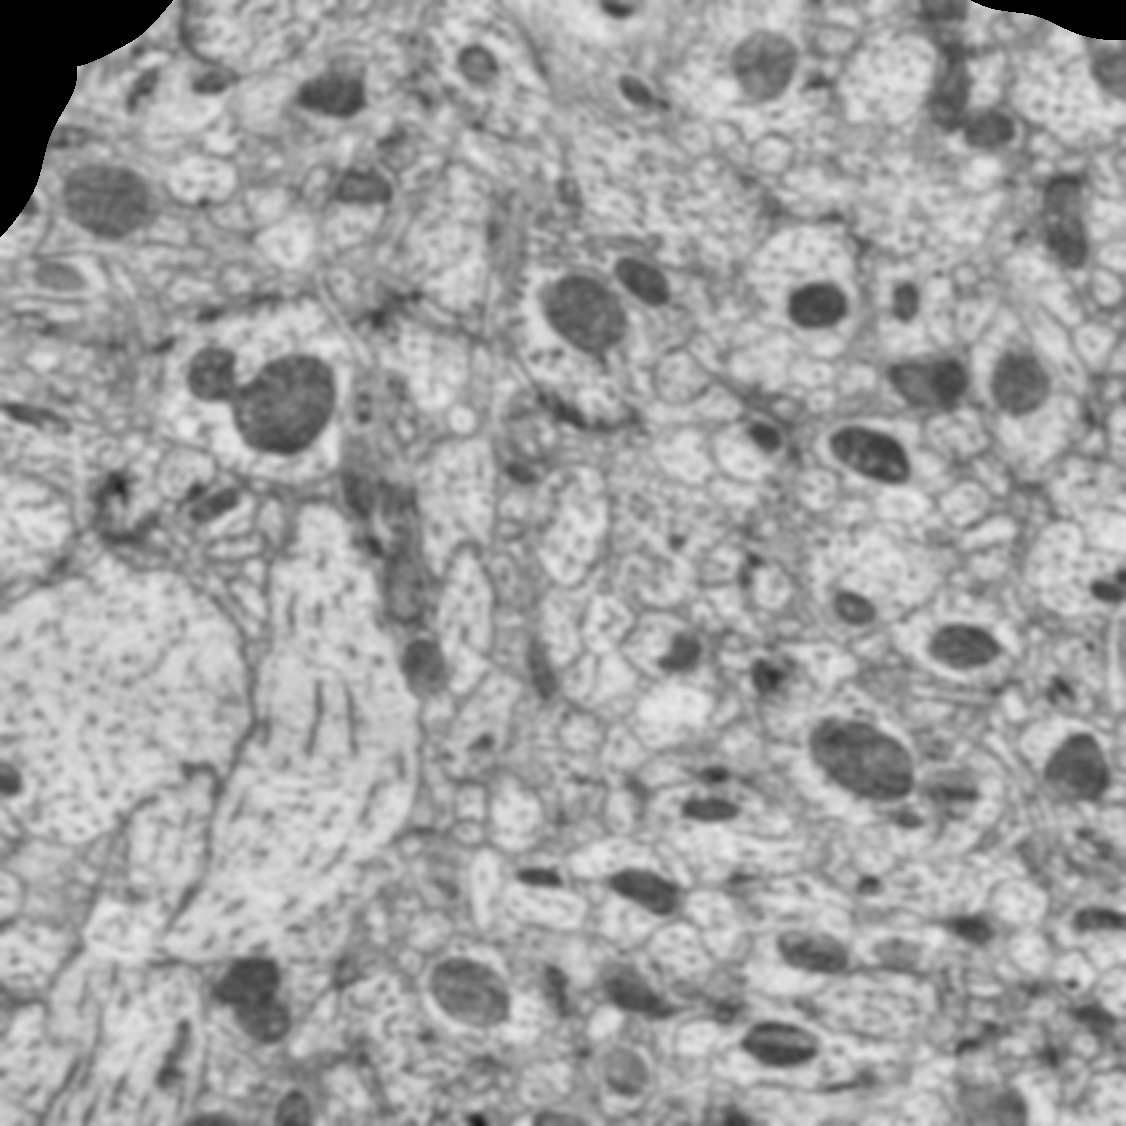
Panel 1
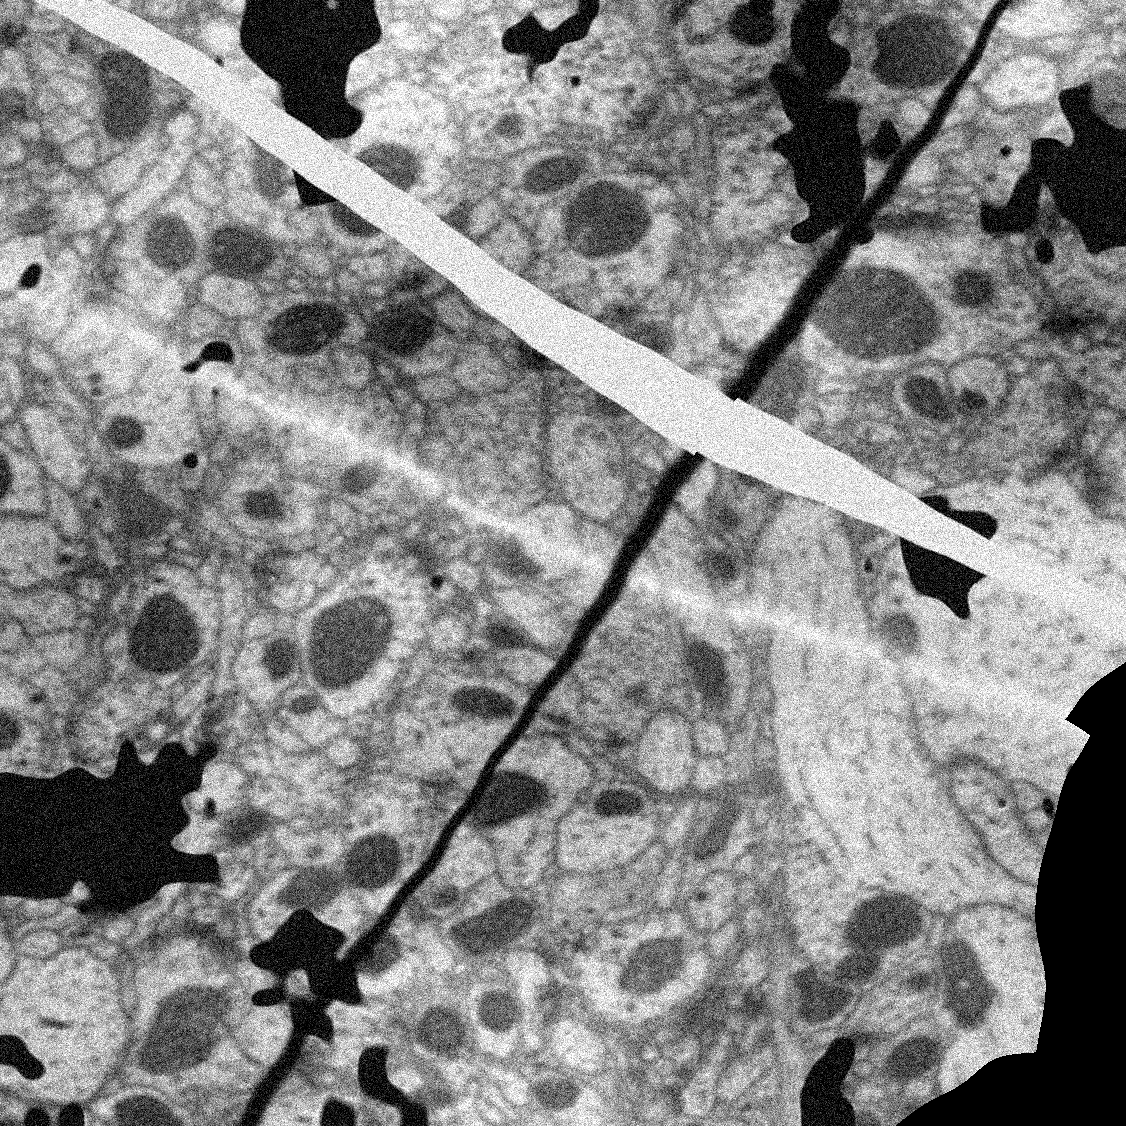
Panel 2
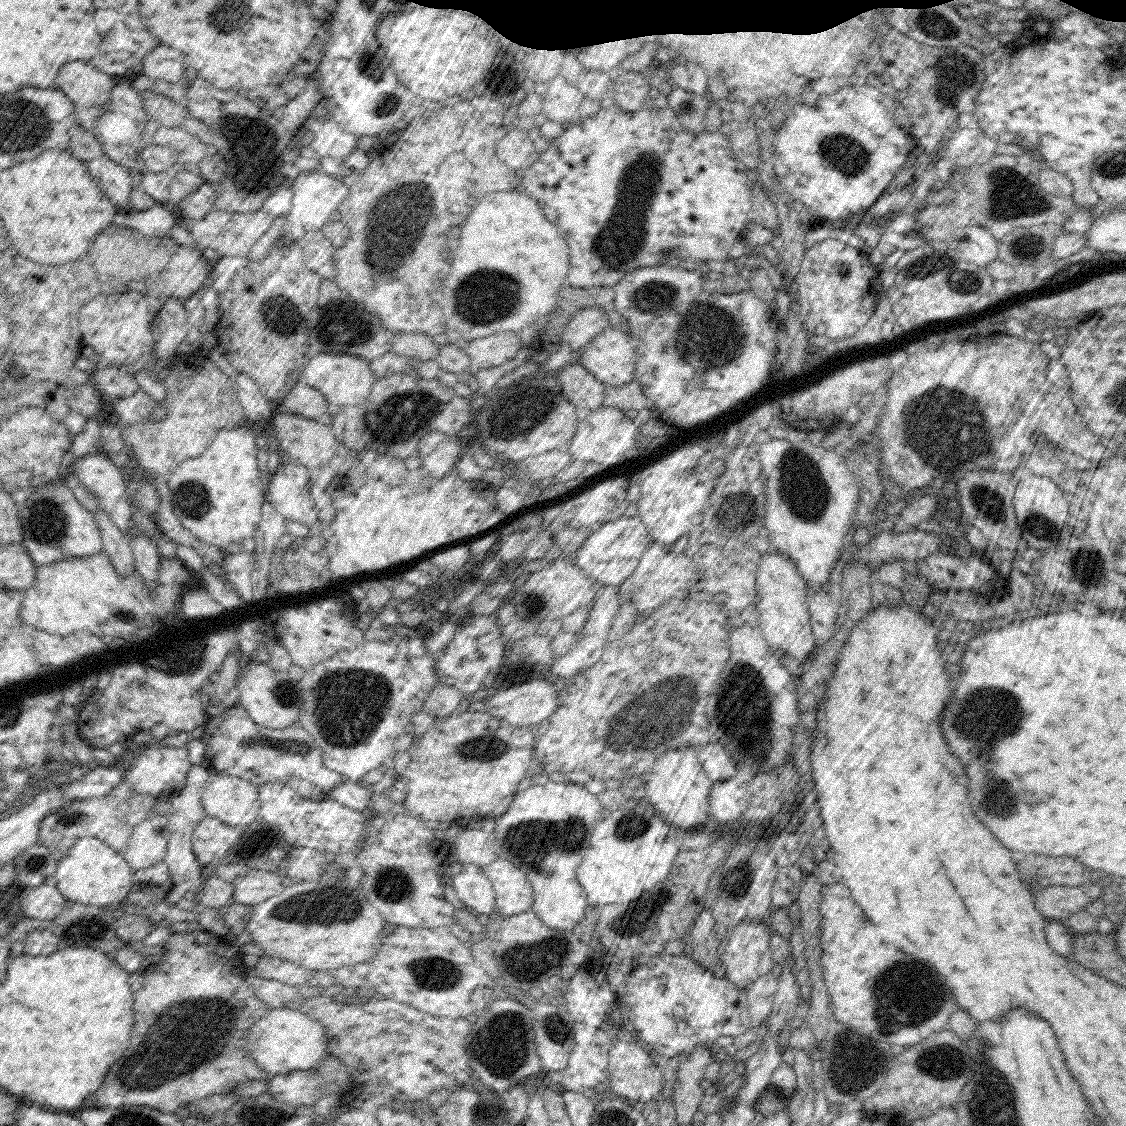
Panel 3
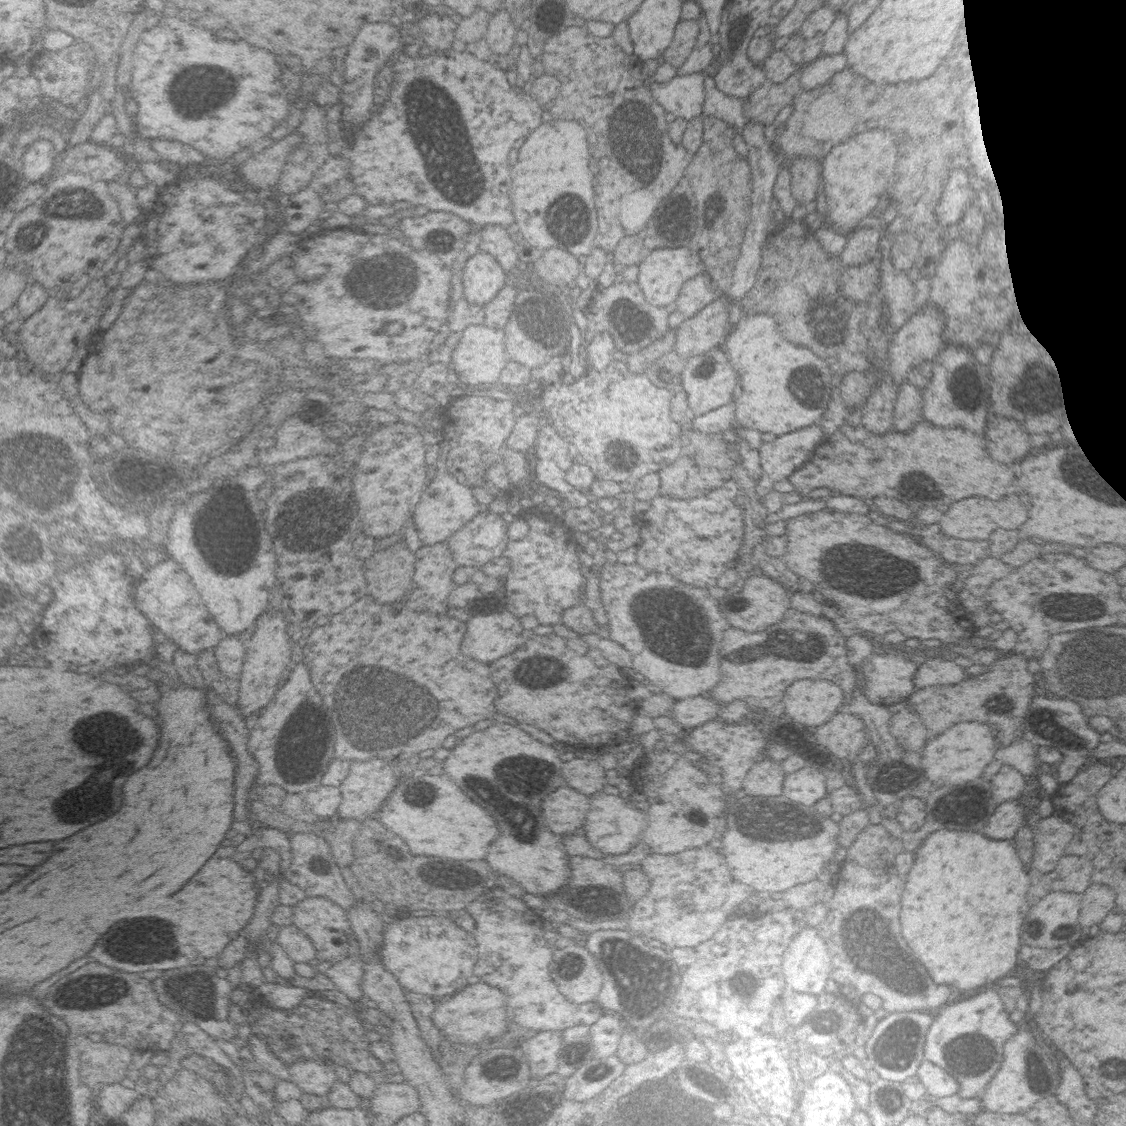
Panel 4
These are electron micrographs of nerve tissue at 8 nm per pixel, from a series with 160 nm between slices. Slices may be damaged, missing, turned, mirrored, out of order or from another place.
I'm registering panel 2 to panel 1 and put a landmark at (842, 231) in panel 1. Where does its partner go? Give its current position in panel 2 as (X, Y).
(367, 89)

